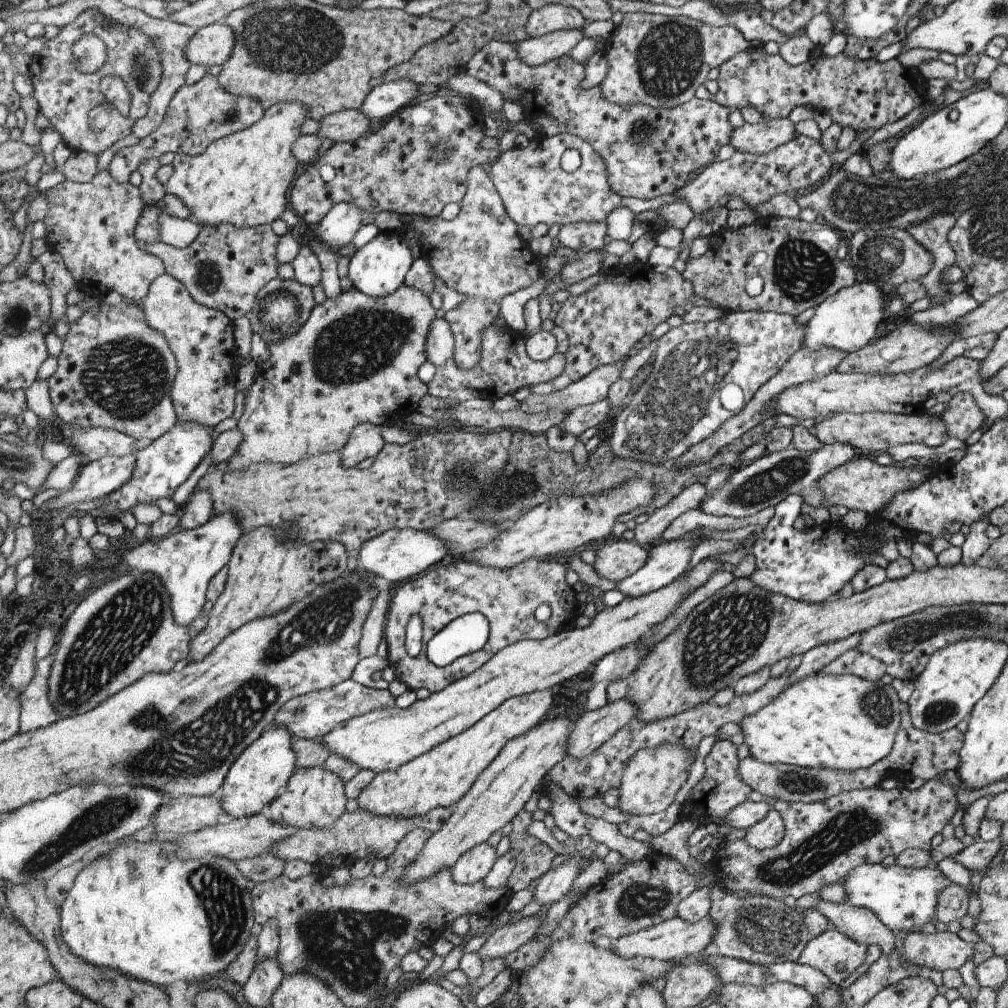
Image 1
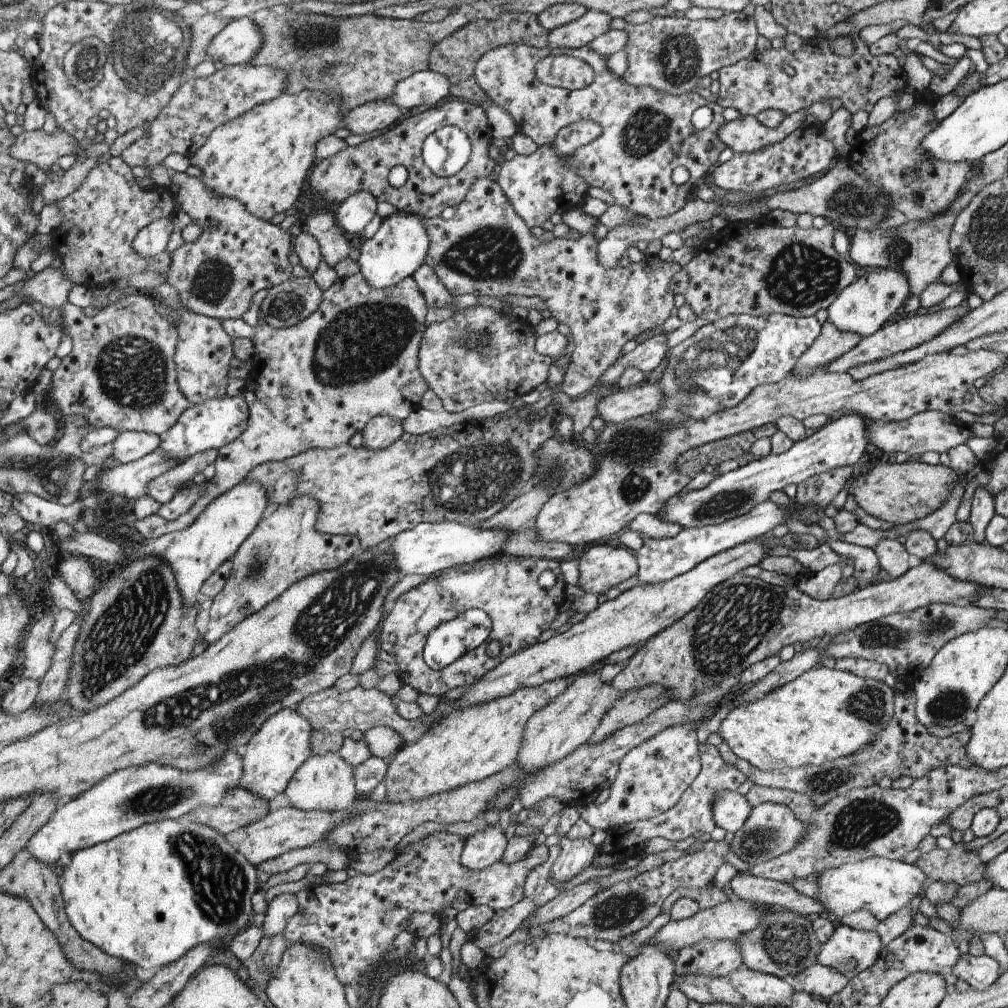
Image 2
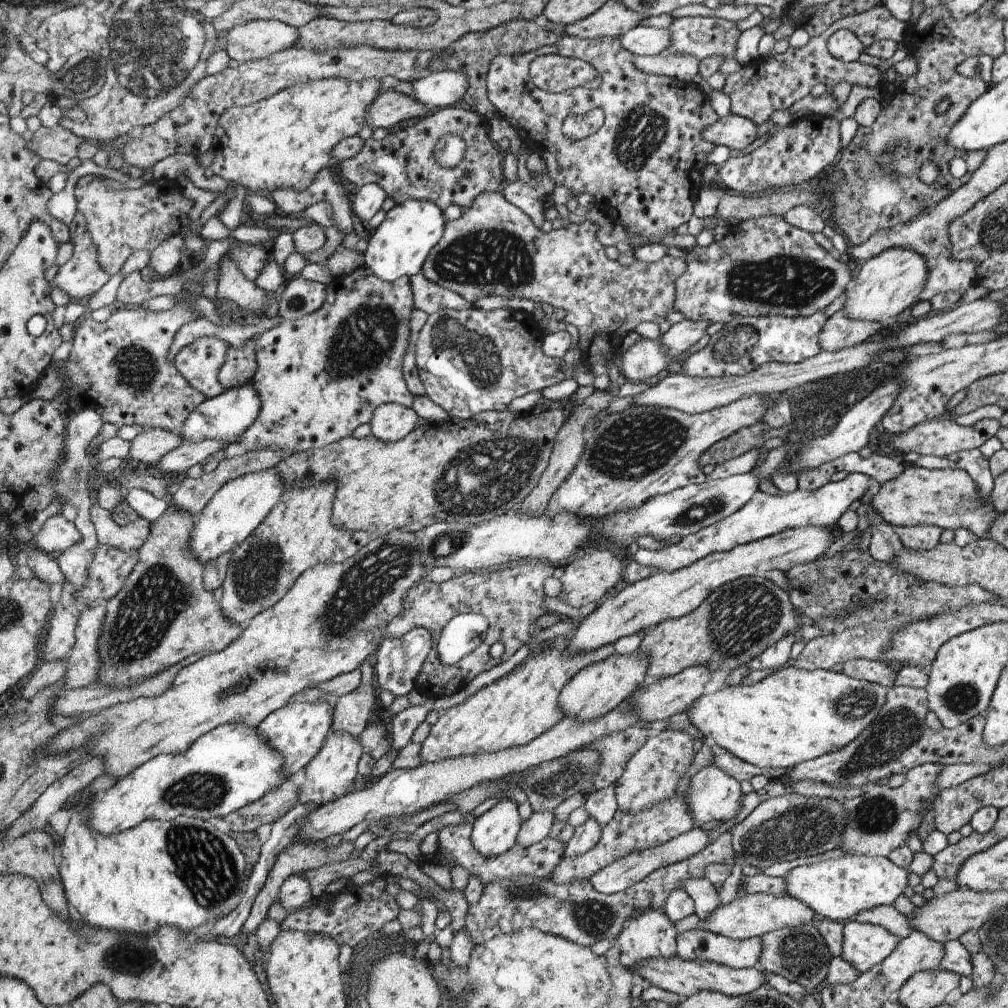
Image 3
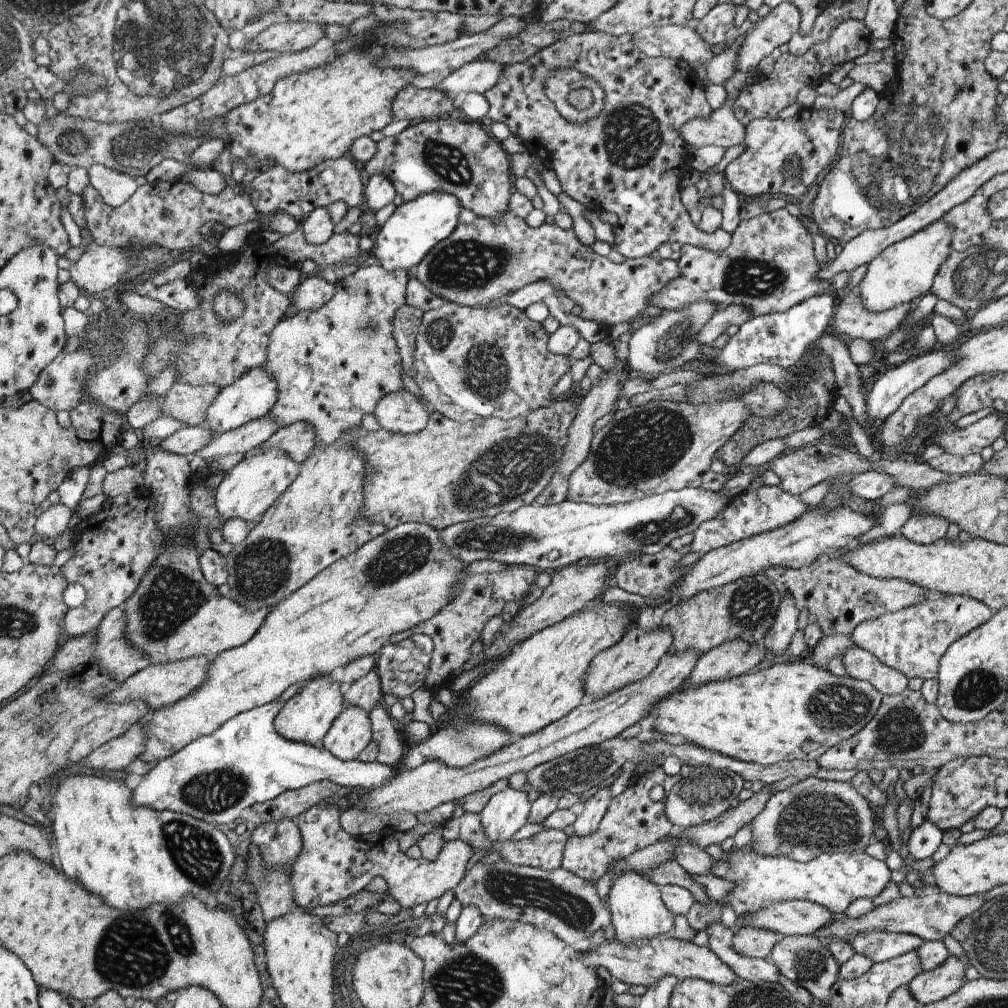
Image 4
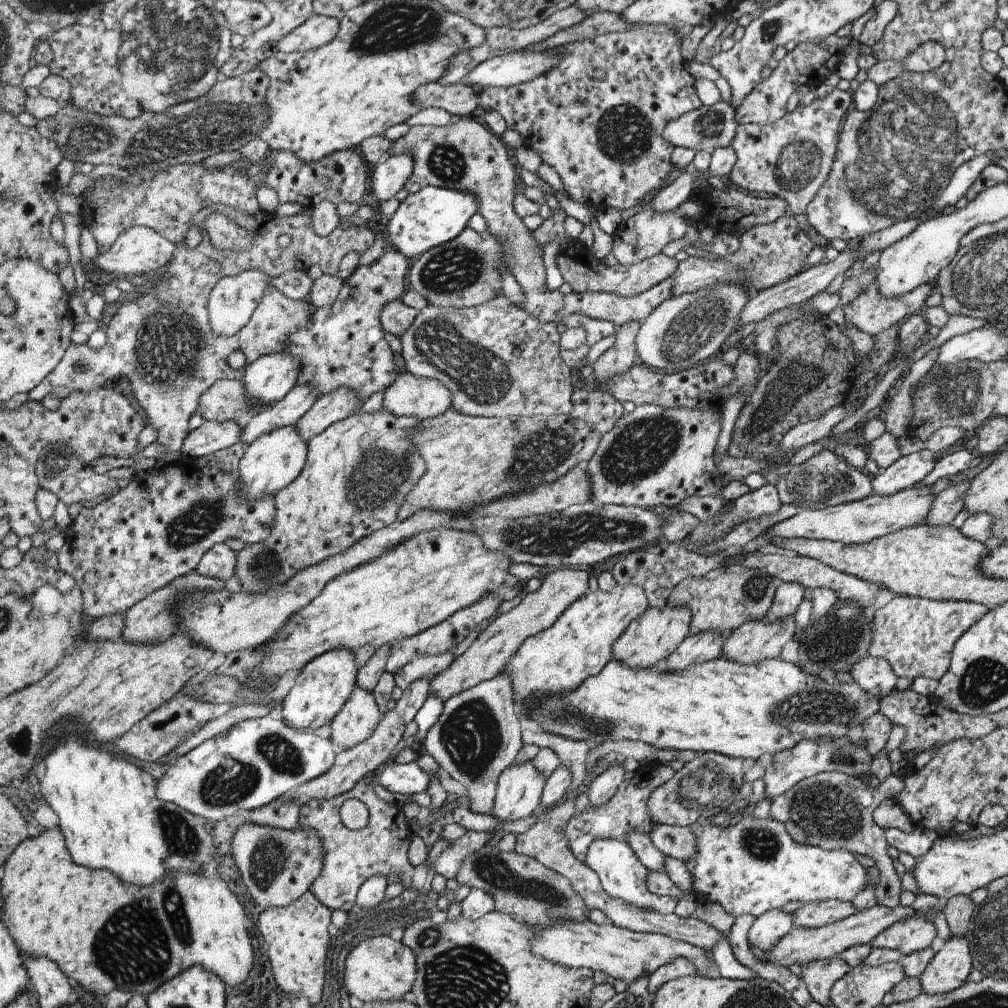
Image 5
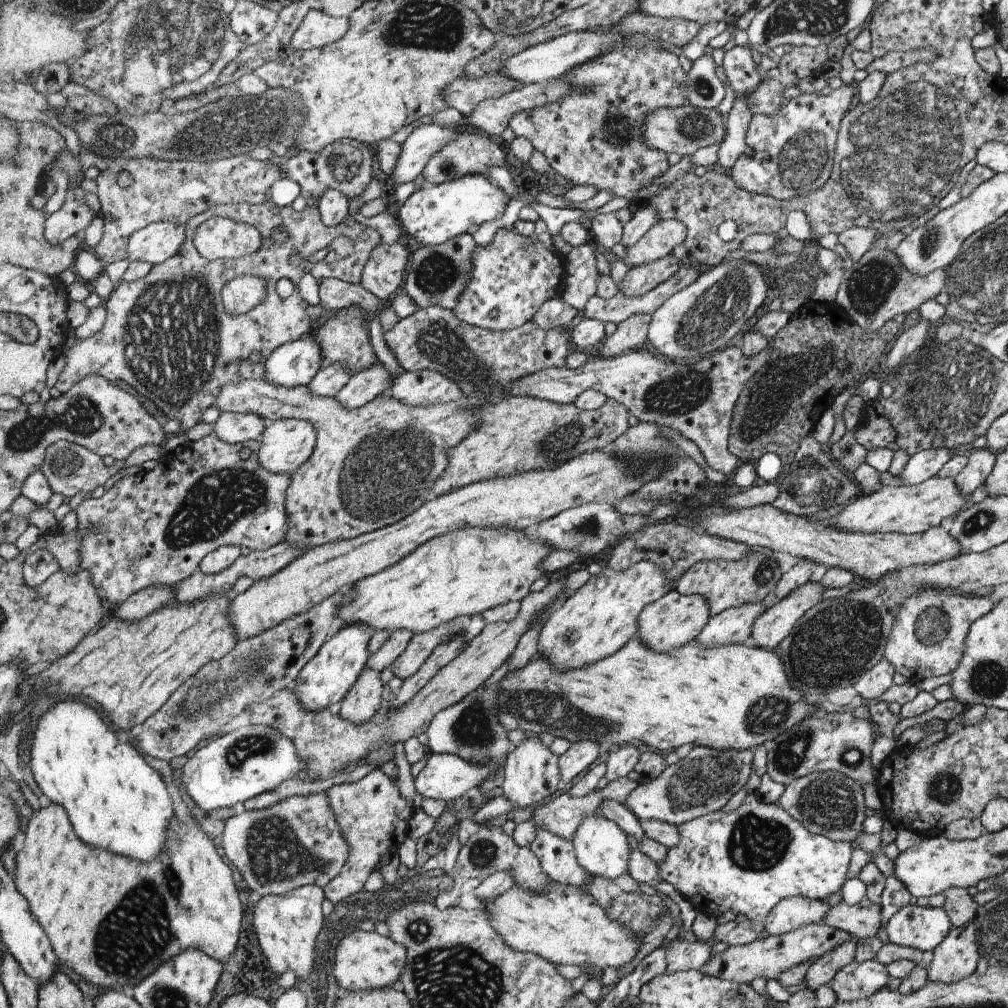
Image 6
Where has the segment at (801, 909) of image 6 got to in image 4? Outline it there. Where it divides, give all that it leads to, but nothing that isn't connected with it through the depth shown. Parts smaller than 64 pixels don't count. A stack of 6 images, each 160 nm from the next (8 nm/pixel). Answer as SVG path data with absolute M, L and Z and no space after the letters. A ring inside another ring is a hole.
M746 925L733 932L731 942L735 952L744 957L767 959L776 940L781 936L773 931Z

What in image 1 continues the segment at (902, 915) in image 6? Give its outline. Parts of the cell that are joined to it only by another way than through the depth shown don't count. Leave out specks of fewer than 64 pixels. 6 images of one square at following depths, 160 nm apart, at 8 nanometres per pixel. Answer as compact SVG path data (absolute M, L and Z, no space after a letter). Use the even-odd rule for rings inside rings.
M825 930L805 944L796 963L819 970L830 983L838 986L863 964L865 950L865 946L849 940L841 932Z

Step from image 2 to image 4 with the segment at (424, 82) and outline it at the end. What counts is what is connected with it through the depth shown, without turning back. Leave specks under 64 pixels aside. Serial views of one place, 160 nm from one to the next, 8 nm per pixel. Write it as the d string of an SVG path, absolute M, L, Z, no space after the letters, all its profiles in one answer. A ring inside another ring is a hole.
M475 59L465 63L445 77L435 89L447 93L452 100L458 100L468 92L482 95L502 76L502 63L489 59Z

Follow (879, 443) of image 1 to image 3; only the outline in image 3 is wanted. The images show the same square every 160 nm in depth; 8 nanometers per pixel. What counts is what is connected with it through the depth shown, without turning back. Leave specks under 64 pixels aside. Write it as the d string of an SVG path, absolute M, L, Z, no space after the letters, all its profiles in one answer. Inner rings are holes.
M943 418L925 419L913 425L908 431L896 435L884 434L894 448L902 451L913 451L920 455L933 455L936 457L950 455L959 451L977 449L987 438L993 436L999 428L997 419L981 419L972 426L960 426L955 421L943 420Z

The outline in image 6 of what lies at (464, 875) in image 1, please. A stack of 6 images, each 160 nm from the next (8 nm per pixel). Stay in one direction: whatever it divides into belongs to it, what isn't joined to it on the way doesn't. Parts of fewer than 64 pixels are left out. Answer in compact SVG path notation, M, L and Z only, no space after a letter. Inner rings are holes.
M525 737L511 752L506 754L504 765L499 776L498 785L502 795L509 800L513 809L525 808L537 804L538 799L553 794L559 780L557 756L549 751L539 737Z

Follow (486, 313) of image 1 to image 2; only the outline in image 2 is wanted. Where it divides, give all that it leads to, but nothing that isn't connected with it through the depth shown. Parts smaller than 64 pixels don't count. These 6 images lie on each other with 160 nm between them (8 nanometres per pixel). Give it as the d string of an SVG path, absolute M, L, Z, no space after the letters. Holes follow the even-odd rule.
M488 177L477 178L471 182L471 187L467 188L466 196L459 202L459 205L455 208L455 215L449 220L440 219L425 219L424 225L426 226L426 234L430 240L429 254L426 256L425 263L430 266L431 270L435 272L437 279L445 286L445 289L451 295L473 294L475 295L488 295L491 297L502 297L509 295L517 296L537 296L541 302L545 305L545 308L549 311L549 316L557 325L562 324L567 326L569 330L568 339L573 343L573 352L569 354L569 363L567 365L565 373L563 374L563 382L561 384L560 394L565 394L571 399L579 398L585 395L596 385L597 378L603 375L603 372L607 371L607 368L615 362L613 358L621 355L622 346L629 340L637 338L643 332L649 332L650 330L661 326L671 314L673 308L673 290L671 290L671 278L679 271L680 266L677 265L673 259L659 260L657 256L648 256L640 262L629 263L624 267L616 267L615 269L605 269L603 266L597 264L597 240L593 234L593 230L575 238L550 238L550 241L539 240L531 236L530 230L523 223L523 220L519 219L519 216L513 212L511 204L505 199L501 188L493 180L489 180Z

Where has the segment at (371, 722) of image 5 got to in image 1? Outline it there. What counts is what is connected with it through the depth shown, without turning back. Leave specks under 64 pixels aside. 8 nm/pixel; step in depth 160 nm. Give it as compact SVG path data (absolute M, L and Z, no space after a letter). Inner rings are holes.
M321 766L297 768L294 776L291 776L290 784L287 784L284 794L266 807L262 814L267 816L267 820L271 818L277 824L287 824L296 829L321 828L321 830L325 830L328 828L331 830L331 828L335 828L335 822L346 814L347 800L345 782L335 772Z

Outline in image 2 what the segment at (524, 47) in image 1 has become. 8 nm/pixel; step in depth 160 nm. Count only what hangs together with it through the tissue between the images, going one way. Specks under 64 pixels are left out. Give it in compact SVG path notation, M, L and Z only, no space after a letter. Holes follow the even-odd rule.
M586 10L574 21L548 31L549 47L576 49L590 43L597 35L601 36L609 28L610 17L606 12Z

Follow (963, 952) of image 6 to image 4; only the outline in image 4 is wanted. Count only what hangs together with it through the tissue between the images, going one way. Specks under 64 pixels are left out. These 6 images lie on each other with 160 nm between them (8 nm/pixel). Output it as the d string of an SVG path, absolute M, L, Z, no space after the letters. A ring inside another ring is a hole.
M949 954L938 967L917 973L907 984L909 992L920 1005L940 1001L961 988L965 967Z

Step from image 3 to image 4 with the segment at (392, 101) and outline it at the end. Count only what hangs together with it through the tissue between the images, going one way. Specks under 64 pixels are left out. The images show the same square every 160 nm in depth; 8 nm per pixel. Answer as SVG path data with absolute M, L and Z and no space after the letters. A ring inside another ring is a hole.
M409 84L394 96L391 108L395 121L433 120L447 116L457 106L457 101L439 89L418 89Z

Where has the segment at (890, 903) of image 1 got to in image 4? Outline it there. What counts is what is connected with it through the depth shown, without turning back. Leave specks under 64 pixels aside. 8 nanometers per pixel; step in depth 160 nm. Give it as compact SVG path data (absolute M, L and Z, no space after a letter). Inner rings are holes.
M749 842L741 849L729 849L725 851L723 860L712 859L709 873L709 875L729 881L730 883L734 882L734 888L731 887L731 890L719 902L729 906L736 916L754 913L759 909L764 909L767 904L801 899L810 900L815 904L824 906L828 911L832 912L833 916L841 916L845 908L853 900L857 900L858 898L872 899L882 891L887 881L890 880L889 869L887 869L883 860L877 860L863 853L863 851L821 853L807 862L800 863L785 855L760 855L749 846Z

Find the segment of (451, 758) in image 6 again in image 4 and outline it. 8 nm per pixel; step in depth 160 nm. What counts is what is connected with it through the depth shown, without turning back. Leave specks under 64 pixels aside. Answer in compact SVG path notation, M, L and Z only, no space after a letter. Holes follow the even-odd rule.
M272 702L262 707L238 714L228 720L218 731L205 735L188 744L172 757L158 763L143 778L134 790L132 803L136 807L149 807L158 811L187 813L211 824L231 824L241 812L253 804L267 803L277 799L284 792L300 789L325 779L336 782L339 786L349 786L364 792L381 788L393 779L400 767L394 768L379 762L364 763L359 760L343 761L328 748L289 740L281 736L275 728L275 719L286 702Z

